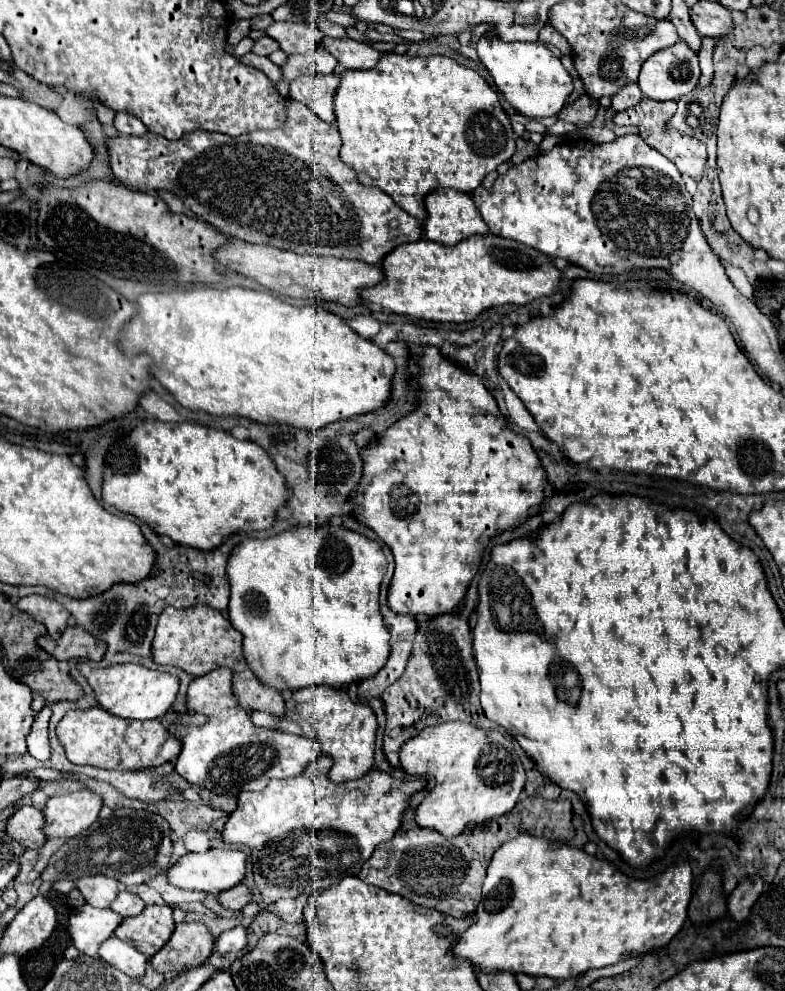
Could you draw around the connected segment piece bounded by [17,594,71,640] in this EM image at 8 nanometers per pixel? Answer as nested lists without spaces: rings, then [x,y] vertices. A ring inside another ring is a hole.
[[[25,596],[17,602],[17,608],[33,616],[37,622],[43,622],[47,626],[47,632],[53,640],[61,636],[61,632],[69,626],[71,614],[53,598],[47,596]]]

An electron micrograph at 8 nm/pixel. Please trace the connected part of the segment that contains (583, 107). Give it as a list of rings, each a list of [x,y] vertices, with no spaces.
[[[583,94],[573,104],[565,104],[563,112],[559,112],[557,118],[563,122],[577,124],[577,126],[585,126],[595,118],[595,112],[597,112],[597,102]]]

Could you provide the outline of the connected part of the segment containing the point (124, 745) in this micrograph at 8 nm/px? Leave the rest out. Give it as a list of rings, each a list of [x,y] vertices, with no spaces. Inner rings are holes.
[[[95,706],[67,712],[57,724],[57,736],[73,764],[91,764],[107,770],[143,770],[157,768],[179,756],[181,742],[167,732],[173,722],[179,722],[177,712],[167,712],[155,720],[127,720],[111,716],[105,708]]]

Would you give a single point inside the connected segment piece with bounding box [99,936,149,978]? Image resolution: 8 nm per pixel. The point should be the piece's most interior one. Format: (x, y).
(122, 955)

